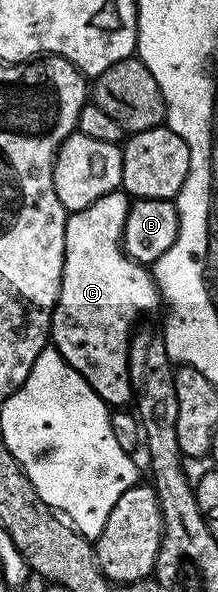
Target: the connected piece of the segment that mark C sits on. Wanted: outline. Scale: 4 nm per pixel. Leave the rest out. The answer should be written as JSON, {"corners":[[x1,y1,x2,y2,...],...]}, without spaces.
{"corners":[[118,190,91,202,78,212,70,212,65,218,65,257,63,278,57,305,53,311,51,344,78,374,99,394,106,406,125,406,132,401,133,387,129,381,129,337,135,331,137,319,144,312,153,312,162,303,157,281,144,264,137,264,121,249,123,222,127,222,127,210,131,200]]}

